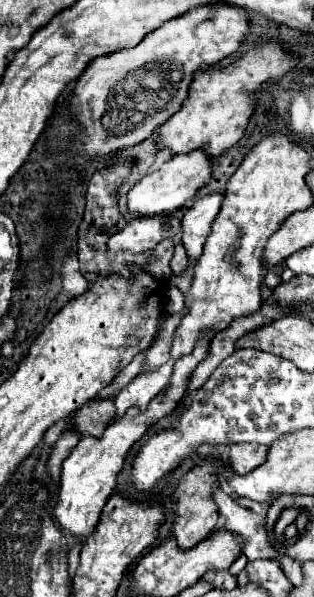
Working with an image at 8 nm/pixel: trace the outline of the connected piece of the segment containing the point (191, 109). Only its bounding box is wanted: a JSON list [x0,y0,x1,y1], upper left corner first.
[153,41,295,159]

